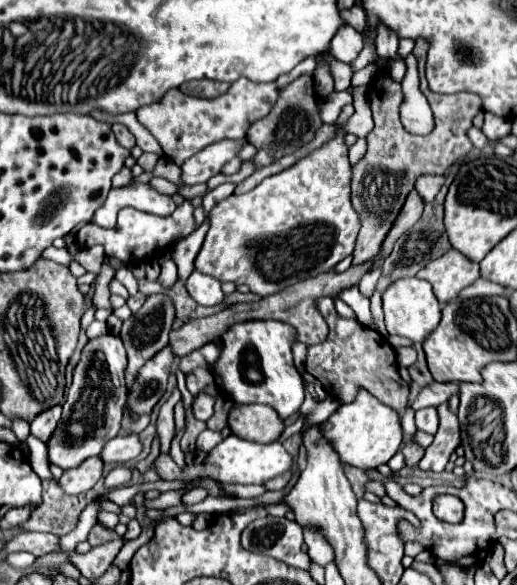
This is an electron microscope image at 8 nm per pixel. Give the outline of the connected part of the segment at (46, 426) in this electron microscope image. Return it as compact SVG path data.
M56 406L56 408L50 408L48 412L42 412L40 416L36 416L36 420L32 420L32 424L30 424L32 436L36 436L42 442L48 442L60 422L60 412L62 412L62 408Z

